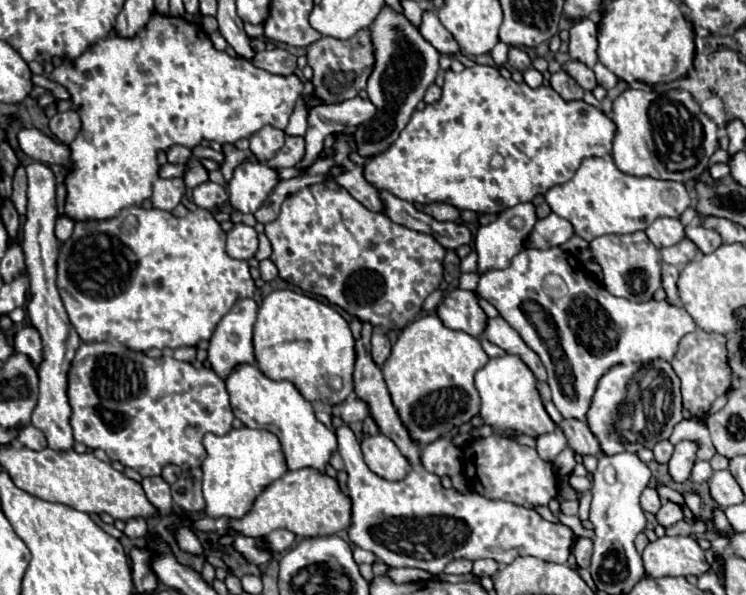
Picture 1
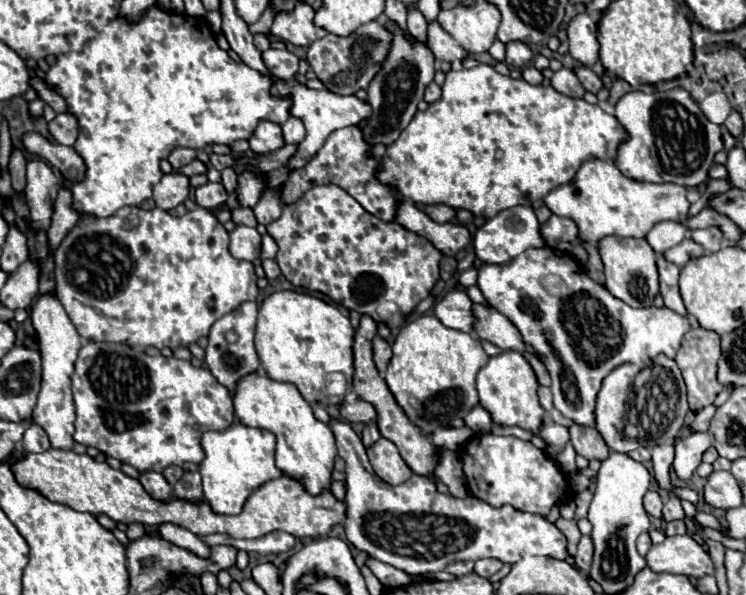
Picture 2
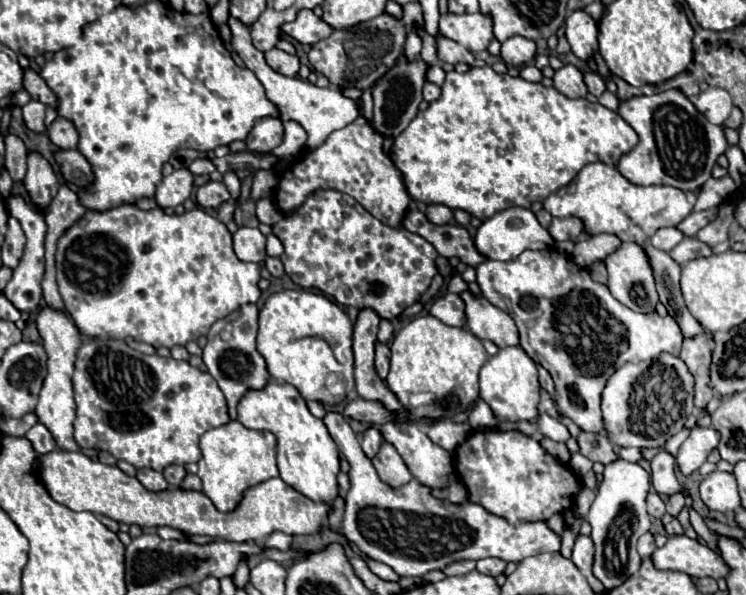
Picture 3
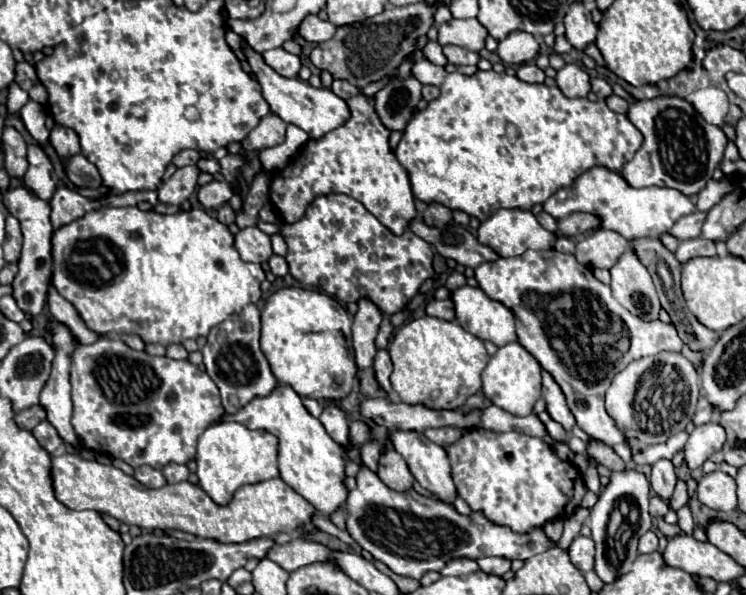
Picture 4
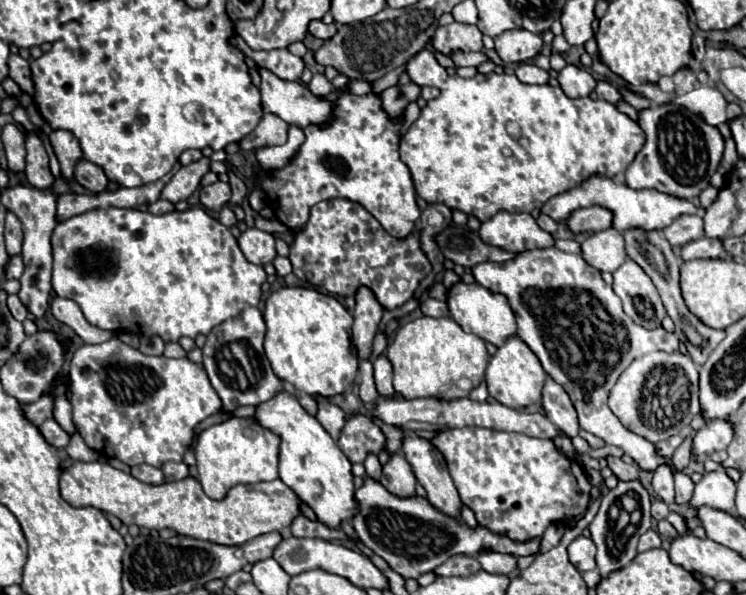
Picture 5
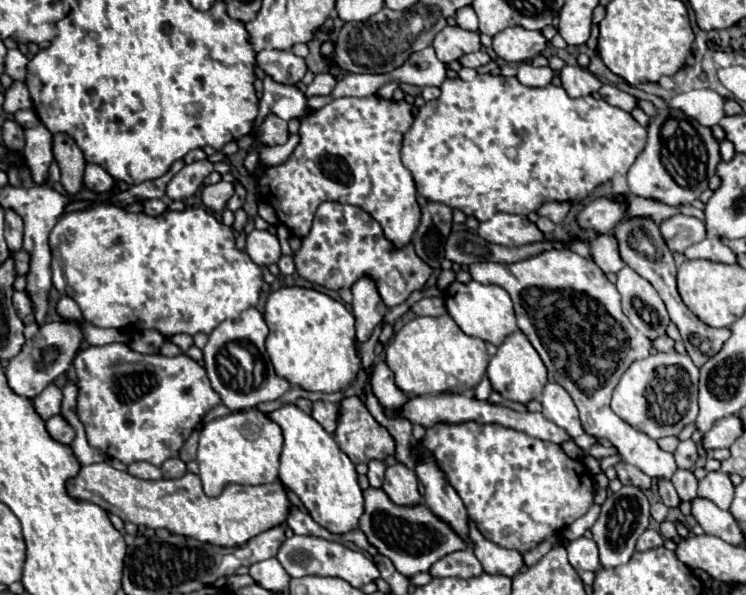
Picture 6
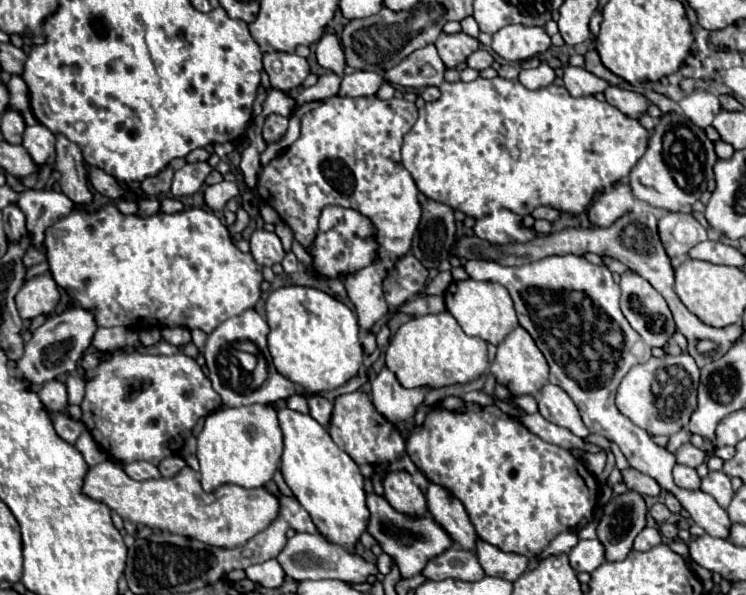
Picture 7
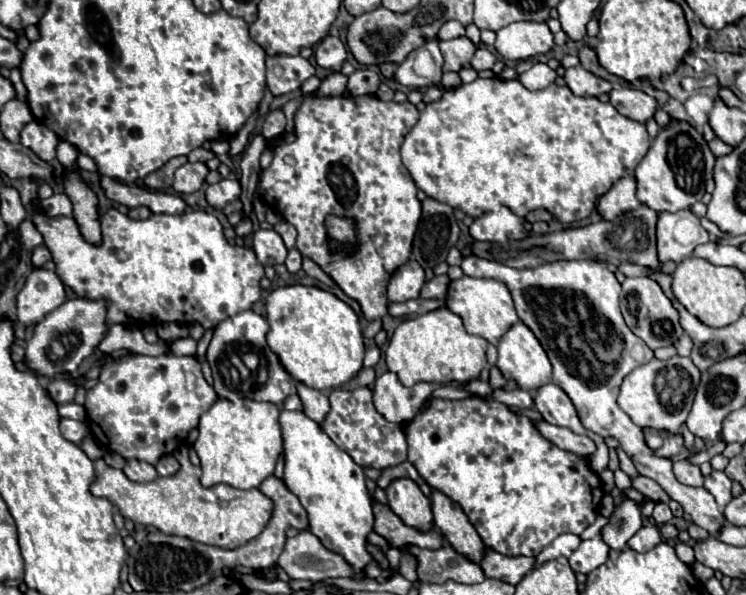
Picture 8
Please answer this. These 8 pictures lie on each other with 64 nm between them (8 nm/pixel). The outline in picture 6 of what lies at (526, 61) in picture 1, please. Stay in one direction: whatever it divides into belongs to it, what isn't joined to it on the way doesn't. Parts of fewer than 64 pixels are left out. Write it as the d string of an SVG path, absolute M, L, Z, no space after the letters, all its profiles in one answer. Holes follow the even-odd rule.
M510 26L492 38L494 52L506 62L526 62L542 54L548 40L540 30L526 30L522 26Z

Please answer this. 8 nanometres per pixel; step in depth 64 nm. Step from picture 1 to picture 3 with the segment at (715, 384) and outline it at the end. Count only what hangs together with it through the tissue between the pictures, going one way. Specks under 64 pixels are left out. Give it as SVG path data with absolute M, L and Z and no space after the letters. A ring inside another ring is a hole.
M702 334L696 338L686 338L682 344L680 358L688 364L690 372L696 378L696 396L694 404L704 408L710 398L714 396L708 388L708 368L710 368L710 356L714 350L714 340L710 334Z

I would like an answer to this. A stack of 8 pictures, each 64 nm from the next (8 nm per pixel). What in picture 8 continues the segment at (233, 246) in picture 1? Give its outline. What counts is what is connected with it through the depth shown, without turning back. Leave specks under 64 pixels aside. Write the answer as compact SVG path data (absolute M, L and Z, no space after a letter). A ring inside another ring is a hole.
M256 230L252 248L262 266L284 264L288 256L288 248L284 246L284 240L276 230Z

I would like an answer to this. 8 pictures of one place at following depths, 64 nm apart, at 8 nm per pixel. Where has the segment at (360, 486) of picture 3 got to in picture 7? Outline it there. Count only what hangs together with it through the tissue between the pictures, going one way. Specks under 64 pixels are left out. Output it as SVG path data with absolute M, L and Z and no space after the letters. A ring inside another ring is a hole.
M308 392L306 394L306 402L310 406L310 416L320 422L324 428L328 428L328 422L330 422L330 414L332 414L332 402L328 398L324 398L322 394L314 394L314 392ZM368 494L366 498L368 510L370 510L370 524L368 524L368 532L380 542L382 550L386 554L390 554L398 568L402 578L412 578L416 574L422 572L422 568L426 566L426 562L438 554L442 554L446 548L452 546L450 536L444 532L444 528L440 524L436 524L432 518L408 518L400 512L396 512L386 498L376 496L376 494Z

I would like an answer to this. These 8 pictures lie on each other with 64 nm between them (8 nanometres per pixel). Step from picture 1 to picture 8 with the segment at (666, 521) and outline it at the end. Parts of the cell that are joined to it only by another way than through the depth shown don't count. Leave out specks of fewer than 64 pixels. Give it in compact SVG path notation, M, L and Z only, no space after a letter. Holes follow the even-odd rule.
M680 460L674 464L674 476L680 484L686 484L686 486L702 486L704 484L704 476L702 476L700 468L688 460Z

